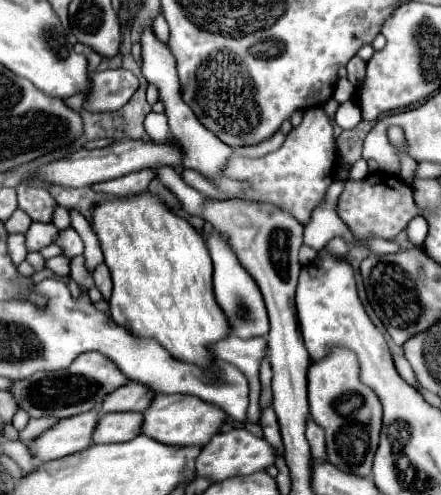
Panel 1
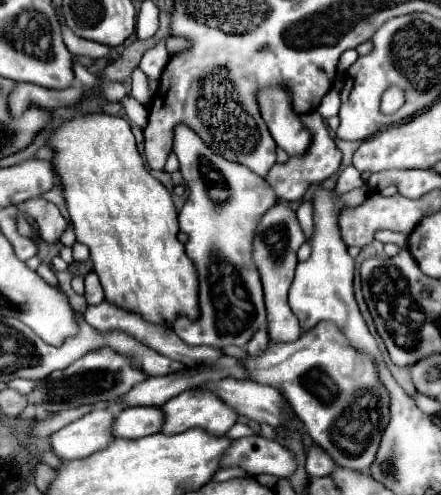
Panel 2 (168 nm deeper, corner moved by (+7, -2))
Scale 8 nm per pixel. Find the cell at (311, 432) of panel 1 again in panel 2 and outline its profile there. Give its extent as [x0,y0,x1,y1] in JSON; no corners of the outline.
[306,445,336,477]

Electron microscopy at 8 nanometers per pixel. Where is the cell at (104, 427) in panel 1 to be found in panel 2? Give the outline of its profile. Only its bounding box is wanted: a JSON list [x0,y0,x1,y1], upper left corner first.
[114,407,164,439]

